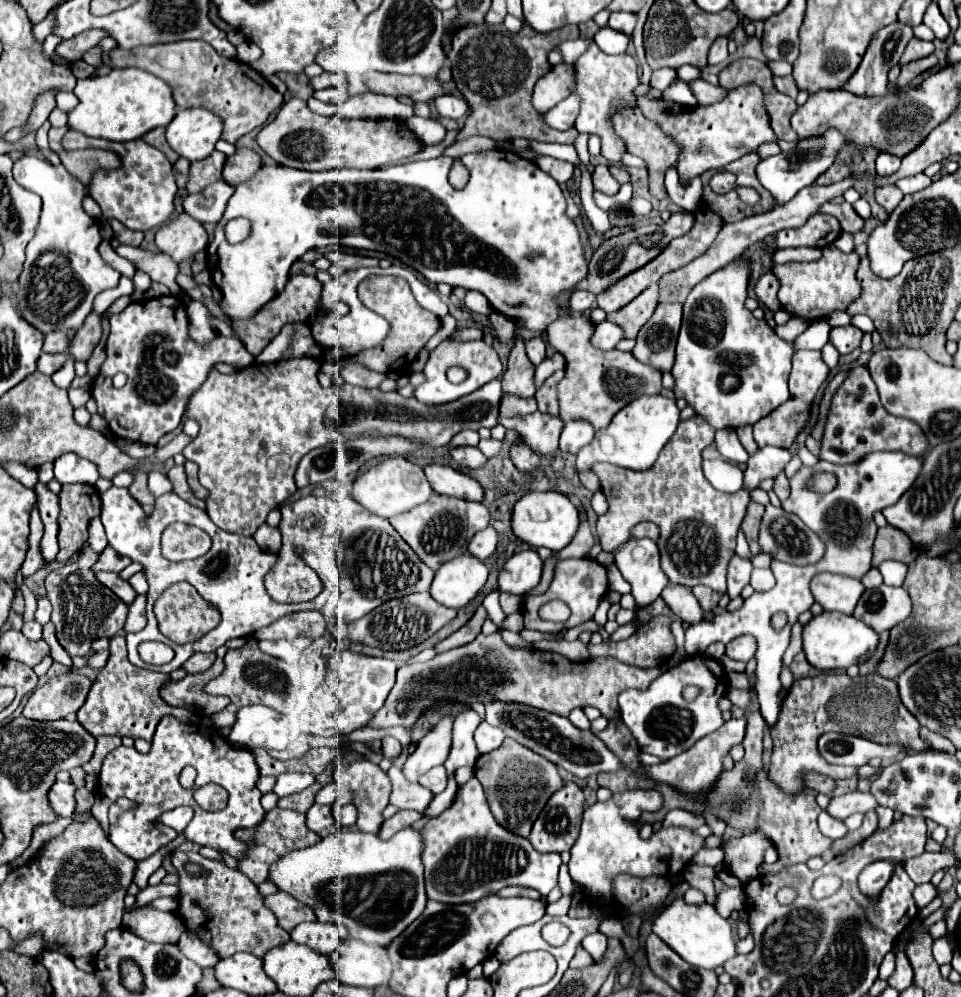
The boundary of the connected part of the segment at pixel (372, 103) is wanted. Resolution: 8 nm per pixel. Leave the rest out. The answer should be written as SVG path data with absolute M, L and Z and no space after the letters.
M363 92L351 96L345 104L337 106L337 112L341 118L399 118L407 120L413 116L413 108L407 104L401 104L393 96Z

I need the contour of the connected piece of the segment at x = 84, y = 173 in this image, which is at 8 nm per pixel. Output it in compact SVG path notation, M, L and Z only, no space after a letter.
M61 150L59 158L63 162L63 166L73 174L79 176L79 180L87 186L91 180L93 170L97 168L119 168L119 156L107 150L77 150L77 152L67 152Z

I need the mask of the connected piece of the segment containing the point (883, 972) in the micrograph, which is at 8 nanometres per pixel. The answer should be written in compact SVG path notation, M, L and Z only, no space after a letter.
M889 952L889 954L883 958L881 966L879 966L879 978L881 978L881 980L887 980L887 978L893 974L893 970L895 970L895 954Z

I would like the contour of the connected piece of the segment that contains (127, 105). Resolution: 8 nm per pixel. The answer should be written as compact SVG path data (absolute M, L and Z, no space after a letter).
M113 68L105 76L77 80L73 94L79 98L79 104L67 112L67 128L93 138L113 142L137 140L157 126L167 126L175 116L171 88L139 68Z

